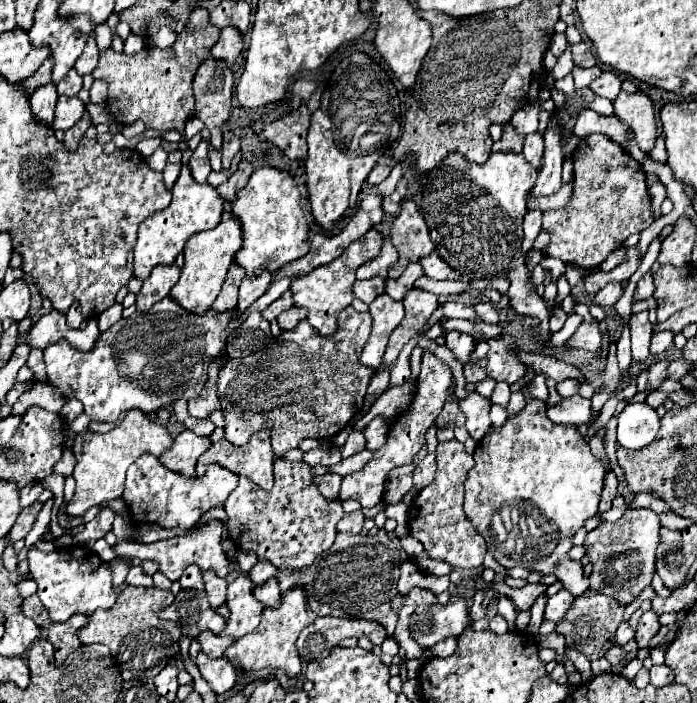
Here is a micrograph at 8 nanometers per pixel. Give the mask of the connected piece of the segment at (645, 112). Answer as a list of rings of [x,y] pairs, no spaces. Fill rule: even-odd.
[[[619,92],[619,96],[613,102],[615,116],[631,126],[635,140],[643,152],[651,152],[657,138],[657,126],[653,116],[653,104],[647,94],[643,92]]]

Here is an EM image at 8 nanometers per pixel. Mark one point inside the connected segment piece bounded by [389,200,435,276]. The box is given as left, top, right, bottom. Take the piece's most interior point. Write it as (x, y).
(409, 234)

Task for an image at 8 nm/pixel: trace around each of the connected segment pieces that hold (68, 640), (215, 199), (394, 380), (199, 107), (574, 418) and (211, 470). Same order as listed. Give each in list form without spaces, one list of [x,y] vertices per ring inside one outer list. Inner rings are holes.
[[[75,614],[65,624],[55,624],[53,622],[49,626],[49,636],[47,638],[55,648],[55,664],[57,666],[61,666],[65,662],[65,658],[81,646],[79,638],[77,638],[77,630],[85,624],[87,624],[87,616]]]
[[[187,164],[181,168],[179,180],[175,182],[175,188],[171,192],[173,192],[173,200],[167,206],[167,210],[155,212],[139,224],[137,244],[133,250],[135,252],[133,276],[139,280],[145,280],[149,276],[151,268],[157,264],[173,264],[177,254],[183,250],[185,240],[189,240],[189,236],[193,236],[201,230],[211,230],[221,222],[225,200],[219,198],[217,190],[213,186],[195,182],[195,178],[191,176],[191,168]]]
[[[419,334],[417,336],[413,336],[409,342],[407,342],[407,346],[401,350],[401,354],[397,356],[397,360],[391,364],[391,368],[389,368],[389,386],[401,386],[401,384],[405,384],[407,380],[409,380],[409,376],[411,376],[411,370],[409,370],[409,356],[411,356],[411,350],[417,346],[417,338],[419,338]]]
[[[205,60],[193,80],[195,116],[211,130],[211,146],[221,150],[221,126],[231,112],[233,72],[225,60]]]
[[[575,394],[571,398],[563,398],[555,406],[547,406],[547,416],[557,424],[591,424],[593,422],[593,410],[591,400]]]
[[[143,454],[127,470],[123,500],[129,506],[135,522],[157,522],[157,526],[161,528],[185,530],[195,526],[203,512],[223,506],[227,496],[237,486],[237,480],[239,476],[235,476],[233,472],[227,472],[227,468],[219,468],[219,464],[211,464],[201,478],[199,476],[187,478],[183,474],[175,474],[169,468],[165,468],[157,456]],[[171,486],[177,486],[177,488],[171,488]]]

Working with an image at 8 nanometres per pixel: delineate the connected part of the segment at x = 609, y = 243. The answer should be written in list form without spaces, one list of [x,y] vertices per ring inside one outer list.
[[[589,136],[575,148],[573,166],[575,178],[571,202],[563,210],[543,212],[543,228],[551,232],[551,242],[545,254],[579,268],[597,268],[627,236],[639,234],[643,228],[651,226],[655,214],[641,164],[619,144],[591,142]]]

